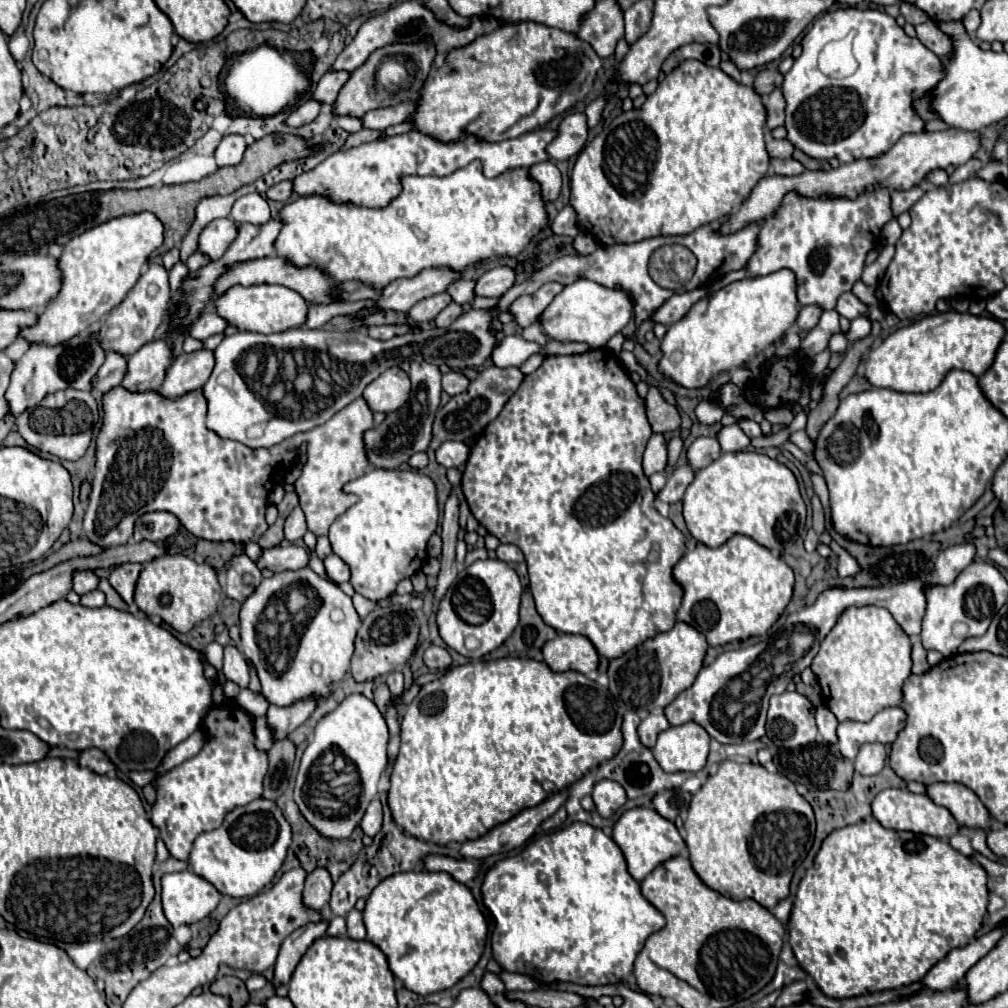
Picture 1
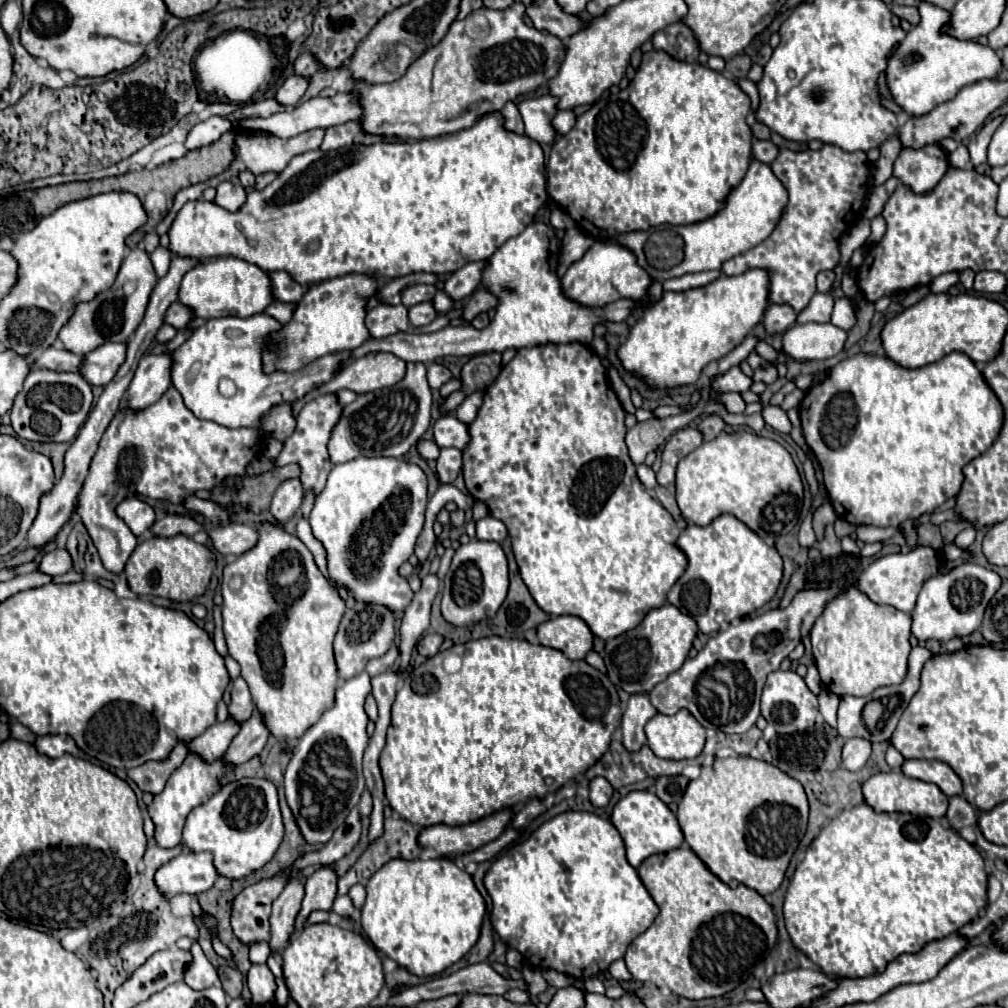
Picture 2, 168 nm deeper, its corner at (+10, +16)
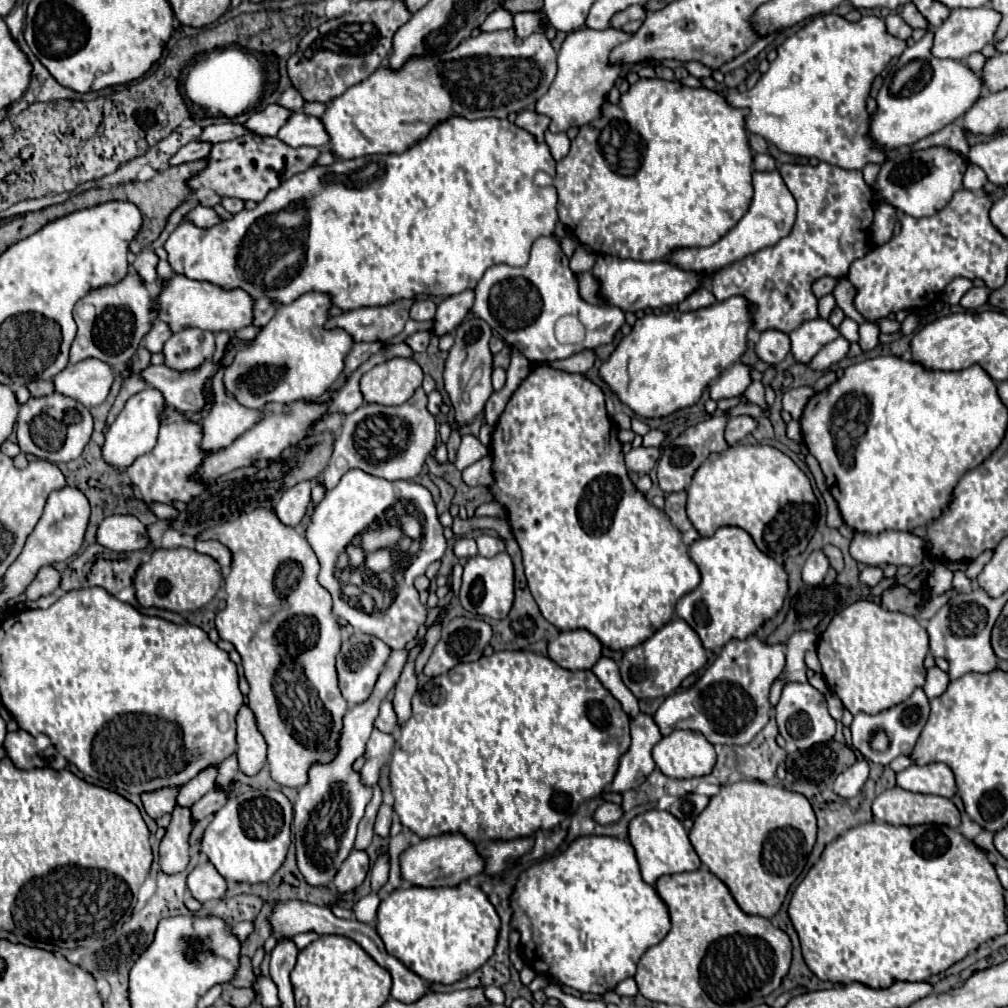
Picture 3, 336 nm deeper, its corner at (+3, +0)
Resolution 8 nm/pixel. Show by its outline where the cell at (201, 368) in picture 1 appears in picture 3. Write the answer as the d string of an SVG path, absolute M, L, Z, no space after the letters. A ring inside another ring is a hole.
M144 388L142 392L134 394L126 402L126 406L122 408L122 412L118 414L118 418L114 420L114 424L106 432L106 442L104 442L104 450L102 450L106 462L110 462L116 468L124 470L138 456L150 452L156 446L156 436L158 436L158 426L160 426L158 408L162 408L164 402L166 400L164 400L162 392L154 392L154 388Z

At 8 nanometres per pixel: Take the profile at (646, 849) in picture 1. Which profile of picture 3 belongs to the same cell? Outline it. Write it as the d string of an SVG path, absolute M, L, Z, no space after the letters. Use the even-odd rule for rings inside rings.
M648 810L648 812L638 814L628 826L628 840L634 846L634 852L636 852L636 858L640 864L640 872L642 872L642 880L646 884L654 884L664 874L698 870L702 864L688 840L684 826L670 812Z

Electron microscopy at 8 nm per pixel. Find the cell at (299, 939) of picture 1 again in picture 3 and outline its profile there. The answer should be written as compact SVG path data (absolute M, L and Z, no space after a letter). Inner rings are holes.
M352 850L350 856L348 856L348 858L344 860L344 864L340 866L338 874L334 876L332 886L334 886L340 894L346 894L346 892L356 890L358 886L362 886L368 868L370 868L370 864L368 864L366 852Z

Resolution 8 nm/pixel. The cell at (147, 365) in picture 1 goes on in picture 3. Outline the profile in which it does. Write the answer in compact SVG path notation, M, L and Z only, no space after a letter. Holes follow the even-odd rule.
M82 360L78 364L68 364L56 378L56 392L76 398L84 406L98 406L106 400L116 370L102 360Z

